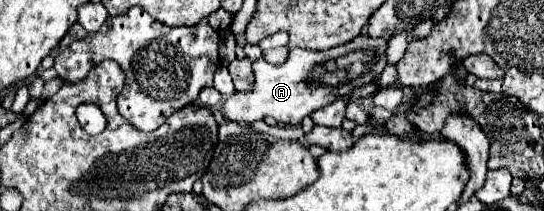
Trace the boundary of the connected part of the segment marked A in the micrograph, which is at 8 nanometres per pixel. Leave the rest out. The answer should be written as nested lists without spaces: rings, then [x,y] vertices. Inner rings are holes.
[[[356,37],[354,41],[350,41],[348,45],[340,45],[328,51],[308,51],[308,49],[290,49],[288,59],[282,65],[272,65],[264,59],[258,59],[252,63],[252,73],[254,73],[254,85],[250,91],[246,93],[234,93],[230,95],[224,105],[222,105],[222,115],[228,121],[236,121],[242,125],[250,125],[254,121],[272,117],[276,119],[278,125],[300,125],[302,119],[314,111],[318,111],[320,107],[326,107],[330,103],[334,103],[336,99],[344,97],[352,87],[350,85],[342,85],[340,87],[324,87],[324,85],[312,85],[306,83],[308,73],[316,67],[322,65],[328,59],[338,59],[342,55],[348,55],[350,51],[358,51],[358,49],[372,49],[376,55],[384,55],[386,51],[386,41],[384,39],[370,39],[370,37]]]

